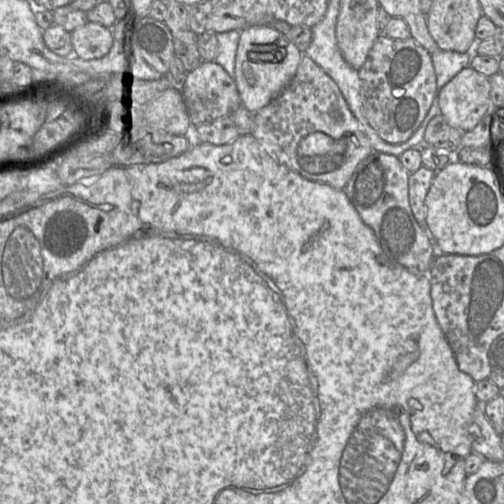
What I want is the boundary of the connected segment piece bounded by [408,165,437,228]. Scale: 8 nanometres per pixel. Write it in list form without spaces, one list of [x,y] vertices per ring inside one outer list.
[[[421,166],[417,171],[410,173],[409,203],[417,222],[426,228],[425,198],[437,171]]]

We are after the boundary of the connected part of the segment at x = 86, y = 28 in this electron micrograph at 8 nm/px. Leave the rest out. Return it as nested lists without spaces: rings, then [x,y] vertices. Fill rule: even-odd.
[[[88,21],[71,32],[71,42],[77,58],[99,59],[111,49],[113,36],[110,28]]]

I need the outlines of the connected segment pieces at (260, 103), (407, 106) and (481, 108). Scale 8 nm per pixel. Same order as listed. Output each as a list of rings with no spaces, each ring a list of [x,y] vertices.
[[[252,26],[240,31],[234,80],[242,105],[252,113],[267,106],[294,77],[303,53],[281,32],[270,26]]]
[[[380,34],[358,71],[364,115],[390,144],[407,141],[426,117],[436,93],[431,54],[414,38],[398,40]]]
[[[467,66],[441,89],[440,114],[450,126],[470,131],[491,110],[490,90],[489,77]]]

